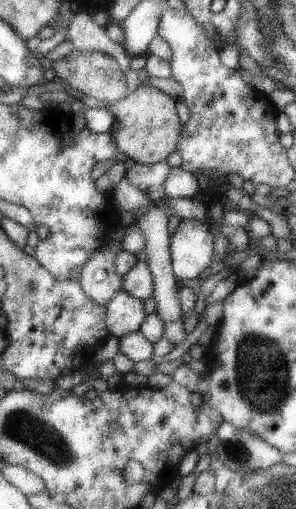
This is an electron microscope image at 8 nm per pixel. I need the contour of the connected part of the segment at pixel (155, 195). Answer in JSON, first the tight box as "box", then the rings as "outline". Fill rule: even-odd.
{"box":[123,160,171,203],"outline":[[[167,160],[144,165],[134,162],[125,169],[123,178],[141,189],[153,203],[163,199],[166,195],[166,183],[171,168]]]}

